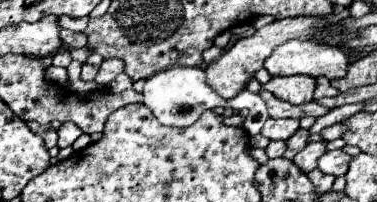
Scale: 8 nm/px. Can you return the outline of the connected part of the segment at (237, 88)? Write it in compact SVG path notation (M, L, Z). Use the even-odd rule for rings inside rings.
M287 17L281 21L273 21L271 25L265 25L263 29L255 31L251 37L239 39L231 49L227 49L219 59L207 65L207 83L223 97L231 99L237 93L241 93L247 83L255 77L255 73L263 67L263 61L273 53L273 49L281 43L287 43L291 39L313 39L313 29L325 27L325 21L315 17Z

